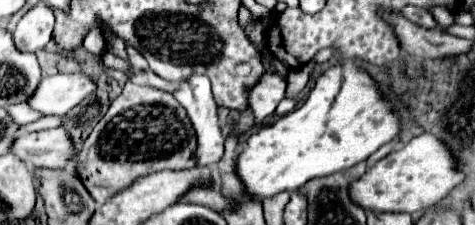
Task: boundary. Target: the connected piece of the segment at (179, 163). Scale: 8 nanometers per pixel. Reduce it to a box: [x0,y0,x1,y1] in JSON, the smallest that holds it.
[74,82,196,204]

